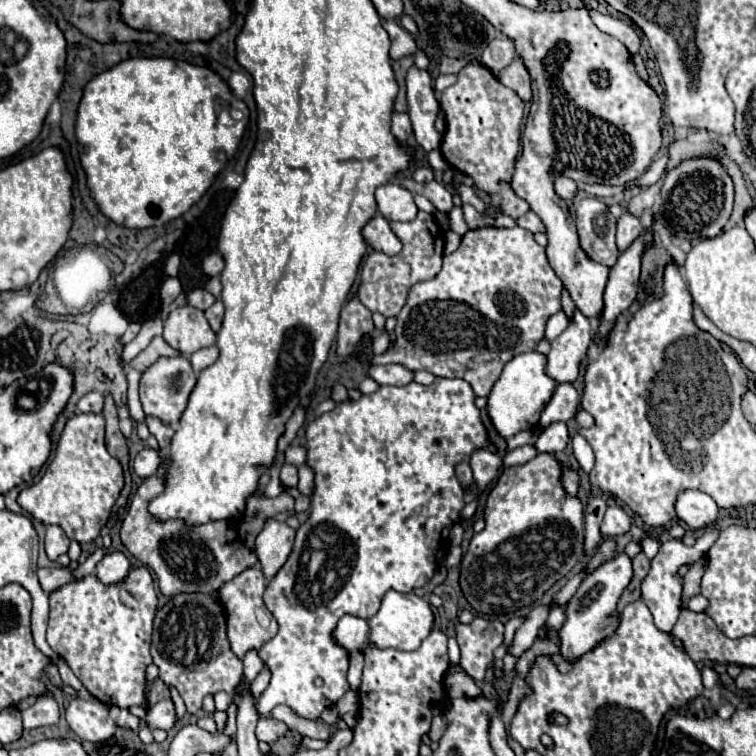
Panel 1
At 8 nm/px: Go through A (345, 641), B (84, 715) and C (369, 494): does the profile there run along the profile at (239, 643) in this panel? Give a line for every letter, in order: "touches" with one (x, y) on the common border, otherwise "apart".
A: apart
B: apart
C: touches (272, 616)

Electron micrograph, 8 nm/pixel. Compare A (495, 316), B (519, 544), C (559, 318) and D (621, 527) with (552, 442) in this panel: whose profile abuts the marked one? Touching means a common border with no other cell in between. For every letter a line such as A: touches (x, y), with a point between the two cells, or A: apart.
A: apart
B: touches (546, 452)
C: apart
D: apart

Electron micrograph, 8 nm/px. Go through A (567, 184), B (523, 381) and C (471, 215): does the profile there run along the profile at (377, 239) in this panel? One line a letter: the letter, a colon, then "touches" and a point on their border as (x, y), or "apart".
A: apart
B: apart
C: apart

